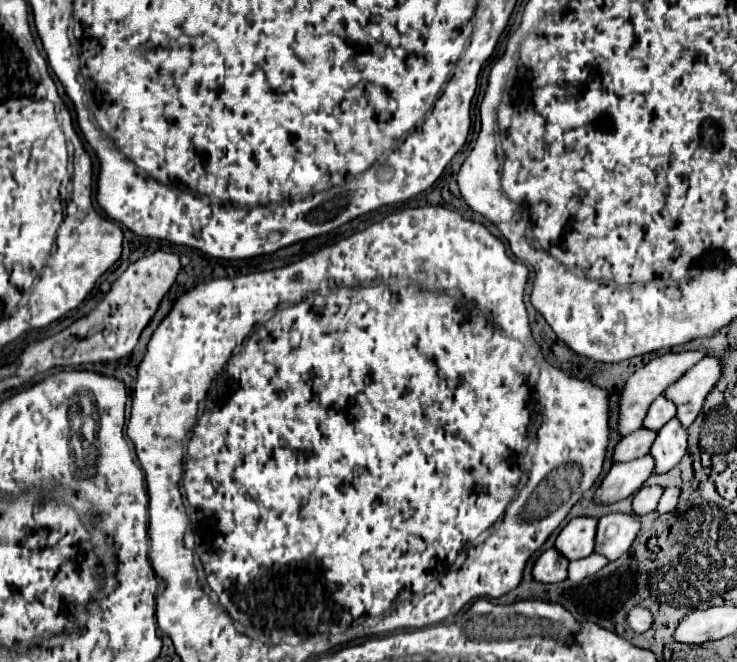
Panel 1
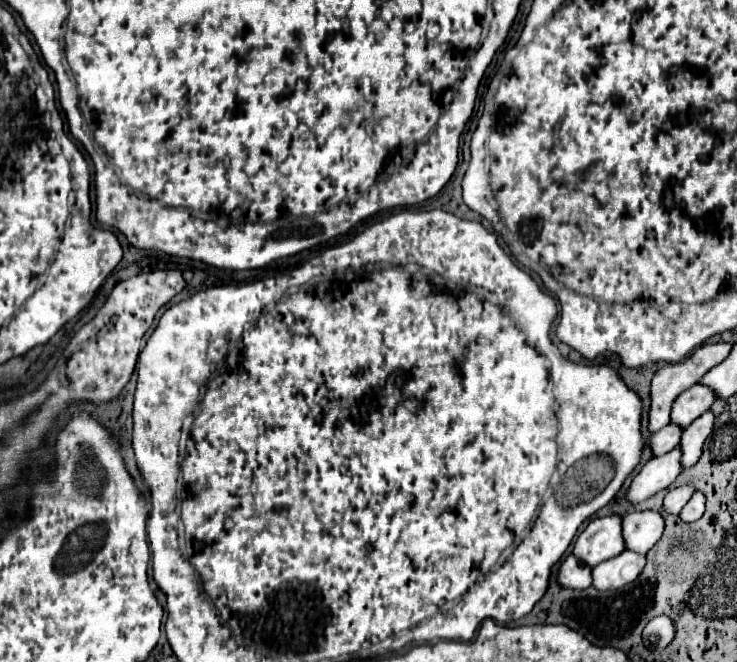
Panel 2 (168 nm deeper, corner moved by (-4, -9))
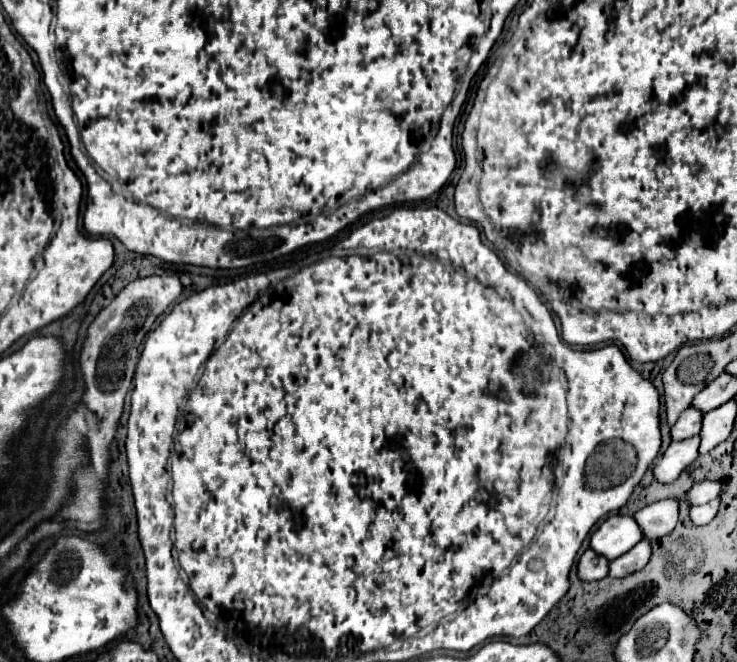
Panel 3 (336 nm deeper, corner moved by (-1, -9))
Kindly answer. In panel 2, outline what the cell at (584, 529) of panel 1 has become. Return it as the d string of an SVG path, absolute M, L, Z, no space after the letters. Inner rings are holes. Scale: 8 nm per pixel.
M604 516L588 522L588 526L576 538L572 554L580 558L580 562L584 562L586 566L594 568L600 562L618 556L622 550L624 540L620 516Z

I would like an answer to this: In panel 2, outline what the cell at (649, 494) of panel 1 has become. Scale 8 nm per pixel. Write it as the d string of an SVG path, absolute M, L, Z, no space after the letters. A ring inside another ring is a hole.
M680 486L680 488L670 490L670 492L664 496L664 502L662 502L664 510L666 510L668 514L678 516L678 514L680 514L680 510L682 510L682 506L690 500L692 492L694 492L694 488L692 488L692 486Z

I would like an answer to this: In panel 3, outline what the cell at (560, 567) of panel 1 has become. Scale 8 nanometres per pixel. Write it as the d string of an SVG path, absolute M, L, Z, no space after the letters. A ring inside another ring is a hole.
M591 548L581 556L579 560L579 566L577 566L577 572L579 572L579 578L581 580L601 580L607 576L607 570L609 570L609 560L597 552L593 552Z

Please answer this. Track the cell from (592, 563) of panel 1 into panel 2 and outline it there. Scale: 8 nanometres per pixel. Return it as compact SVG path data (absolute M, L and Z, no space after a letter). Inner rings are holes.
M624 550L622 554L606 562L600 562L596 568L592 568L592 586L598 590L622 588L638 578L644 564L646 564L644 556Z

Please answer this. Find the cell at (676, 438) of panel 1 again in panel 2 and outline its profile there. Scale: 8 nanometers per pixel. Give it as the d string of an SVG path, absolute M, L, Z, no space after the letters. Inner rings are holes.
M706 412L700 418L696 418L688 428L684 428L684 434L680 436L680 464L682 468L690 468L698 462L700 454L702 454L702 444L708 438L708 434L712 432L714 426L714 414Z

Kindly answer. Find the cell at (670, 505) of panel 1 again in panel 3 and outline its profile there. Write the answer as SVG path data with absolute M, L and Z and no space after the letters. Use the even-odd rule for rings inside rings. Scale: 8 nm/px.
M713 500L709 504L703 504L703 506L693 506L691 508L691 520L693 524L697 526L703 526L703 524L709 524L719 512L719 500Z

